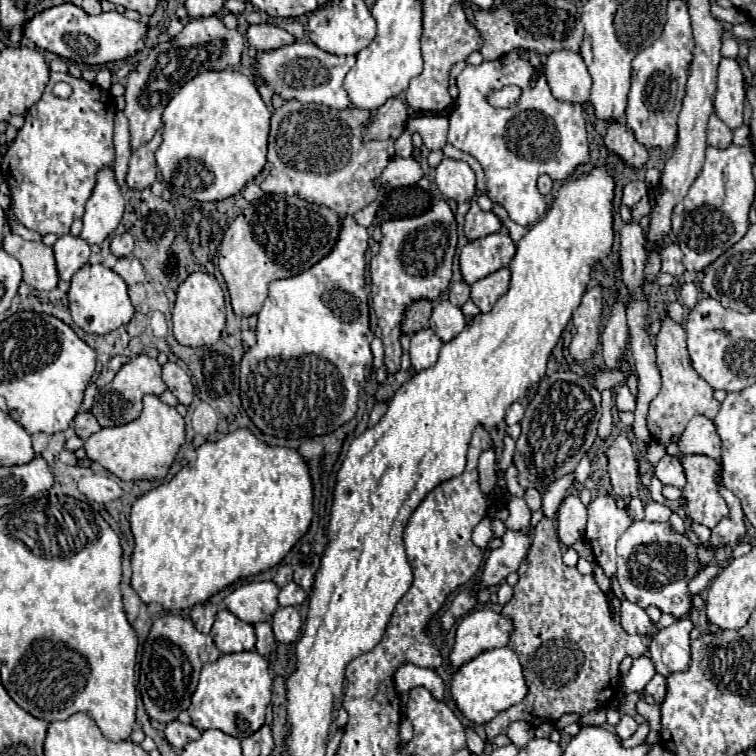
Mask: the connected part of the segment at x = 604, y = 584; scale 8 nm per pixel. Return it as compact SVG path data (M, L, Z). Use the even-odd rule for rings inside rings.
M596 562L593 563L593 570L594 578L600 589L606 594L610 592L612 590L611 581L608 577L605 576L602 568L600 568Z

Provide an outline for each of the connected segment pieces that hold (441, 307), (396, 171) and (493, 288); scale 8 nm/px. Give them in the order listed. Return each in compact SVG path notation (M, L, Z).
M440 300L430 316L430 328L440 336L442 342L452 340L456 334L460 334L466 326L466 318L458 306L454 306L450 300Z
M394 156L388 168L382 172L380 184L388 186L412 186L418 184L418 180L424 176L420 164L414 158L400 158Z
M500 268L498 272L472 284L472 302L480 308L482 314L486 314L494 308L496 300L508 292L508 286L510 286L510 270Z

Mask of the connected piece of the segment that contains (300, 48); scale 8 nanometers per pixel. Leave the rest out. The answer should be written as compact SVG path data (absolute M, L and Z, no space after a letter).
M294 42L290 46L260 52L256 56L256 66L260 72L260 80L266 82L274 92L278 92L284 100L300 100L304 104L324 104L330 108L344 110L350 106L348 94L344 90L344 76L350 72L350 66L344 56L334 56L312 42Z

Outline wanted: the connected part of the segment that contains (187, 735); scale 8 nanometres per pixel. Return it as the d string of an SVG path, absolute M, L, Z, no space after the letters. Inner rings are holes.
M178 720L168 722L164 734L166 734L166 740L168 740L174 748L178 748L178 750L182 750L188 742L200 738L200 732L198 732L194 726L190 726L190 724L188 724L188 726L186 726L186 724L180 724Z

